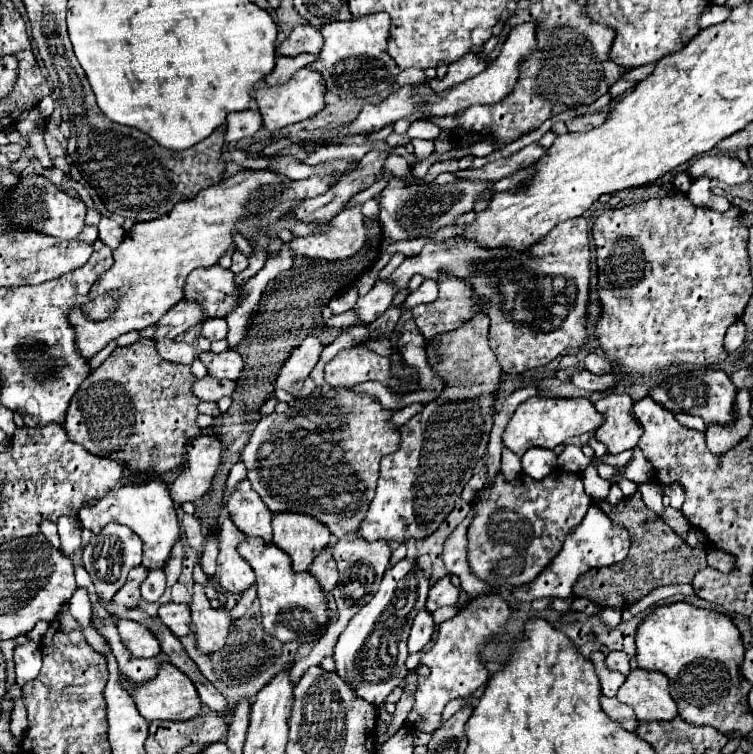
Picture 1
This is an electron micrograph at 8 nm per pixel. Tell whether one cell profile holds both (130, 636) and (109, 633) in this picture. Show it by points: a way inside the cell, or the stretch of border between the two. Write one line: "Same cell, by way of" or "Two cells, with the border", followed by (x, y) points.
Two cells, with the border (116, 625), (121, 642), (131, 653), (132, 657), (138, 659), (152, 658), (162, 651)

